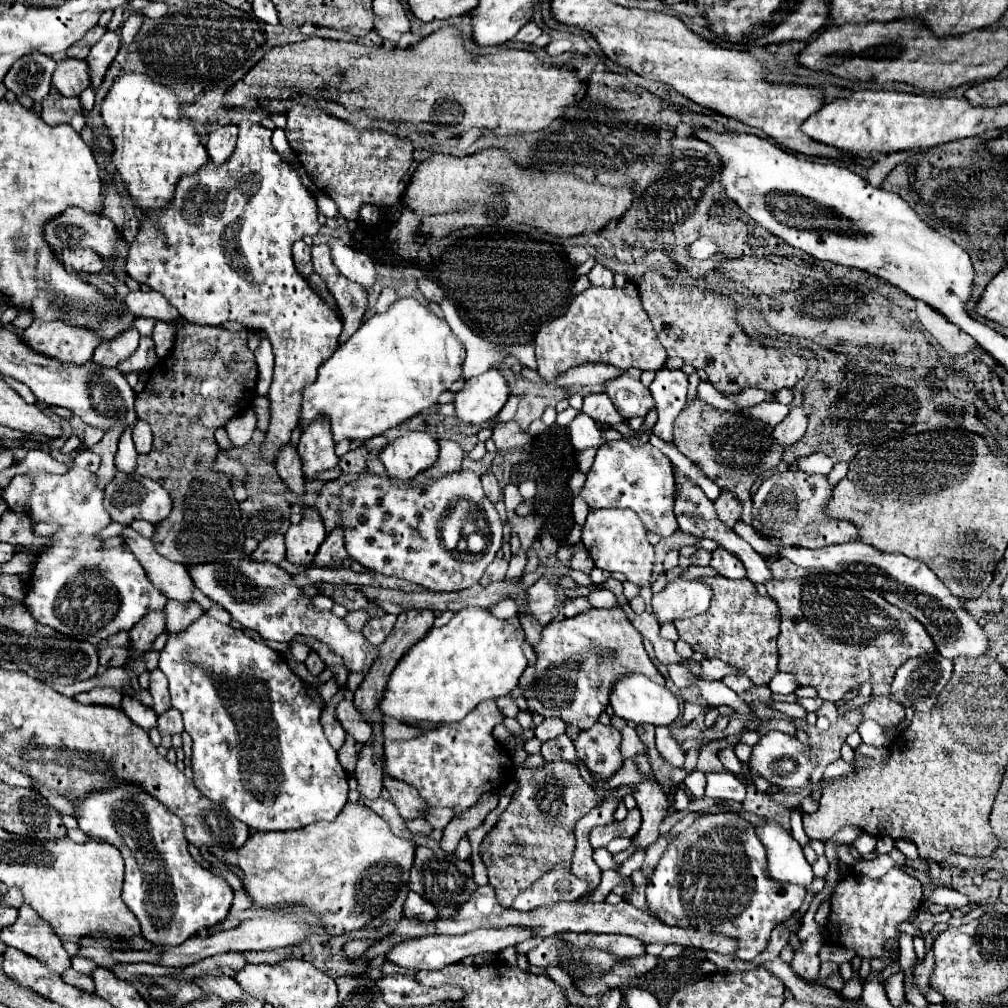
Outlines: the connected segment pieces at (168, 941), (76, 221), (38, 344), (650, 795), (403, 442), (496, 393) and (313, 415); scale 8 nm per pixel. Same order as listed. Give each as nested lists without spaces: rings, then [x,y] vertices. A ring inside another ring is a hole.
[[[124,783],[108,791],[96,791],[86,799],[70,799],[70,801],[76,803],[78,825],[88,837],[94,841],[106,841],[122,853],[126,863],[122,899],[140,921],[142,937],[146,941],[154,945],[174,947],[196,935],[200,929],[214,927],[216,923],[226,919],[234,897],[230,885],[224,881],[224,877],[210,873],[192,859],[192,855],[188,853],[188,841],[184,837],[182,821],[174,813],[170,813],[164,805],[156,803],[154,797],[150,797],[140,787]]]
[[[68,207],[60,217],[46,223],[44,235],[46,235],[46,241],[50,243],[50,247],[56,247],[56,251],[62,251],[62,249],[68,249],[68,247],[94,249],[104,263],[104,267],[100,271],[102,279],[106,283],[112,283],[112,287],[116,287],[118,295],[122,295],[122,297],[128,295],[128,287],[126,287],[124,279],[128,277],[126,257],[128,257],[130,245],[124,237],[120,237],[120,231],[116,229],[116,225],[114,225],[114,231],[112,231],[112,221],[108,217],[98,215],[98,213],[86,213],[86,211],[80,211],[78,207]],[[110,259],[112,259],[112,265],[110,265]]]
[[[34,321],[22,333],[22,339],[28,343],[28,347],[32,347],[32,351],[70,365],[88,363],[92,359],[94,347],[100,345],[100,337],[94,331],[78,329],[62,321]]]
[[[646,781],[634,785],[634,799],[638,803],[638,809],[642,813],[642,827],[634,835],[634,843],[638,847],[650,847],[658,841],[658,825],[662,823],[666,811],[668,811],[668,799],[662,791],[662,787],[656,781]]]
[[[406,431],[380,451],[380,461],[394,479],[412,479],[438,459],[438,443],[428,433]]]
[[[488,369],[486,373],[468,379],[462,391],[456,393],[456,419],[462,421],[462,425],[482,425],[498,415],[508,401],[508,395],[510,389],[502,373],[498,369]]]
[[[398,299],[386,313],[376,313],[342,343],[318,369],[318,379],[302,389],[302,415],[298,429],[304,431],[314,419],[328,417],[334,443],[344,439],[368,441],[390,427],[418,415],[436,403],[440,393],[460,379],[464,347],[448,323],[432,315],[416,299]]]

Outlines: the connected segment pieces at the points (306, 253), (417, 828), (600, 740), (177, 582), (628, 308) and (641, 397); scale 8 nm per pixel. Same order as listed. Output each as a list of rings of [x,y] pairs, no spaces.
[[[304,241],[294,243],[294,263],[302,277],[308,277],[310,273],[314,273],[312,261],[310,261],[310,247]]]
[[[424,817],[408,821],[406,823],[406,827],[413,833],[422,833],[425,835],[429,835],[433,830],[429,822]]]
[[[596,723],[588,731],[580,731],[574,739],[576,755],[586,769],[602,779],[610,779],[624,763],[620,755],[622,733],[612,725]]]
[[[124,527],[122,539],[130,547],[130,551],[136,555],[140,565],[144,567],[154,587],[158,587],[168,599],[174,599],[180,603],[192,601],[194,583],[186,567],[182,567],[180,563],[172,563],[166,557],[158,555],[154,549],[154,543],[138,535],[132,527]]]
[[[588,287],[576,295],[562,317],[542,325],[534,339],[534,349],[538,373],[548,383],[556,383],[564,371],[584,363],[608,363],[624,371],[632,367],[658,371],[668,359],[640,299],[626,295],[626,291],[618,287]]]
[[[624,373],[612,381],[606,381],[606,395],[612,399],[616,411],[626,417],[646,417],[656,407],[654,397],[640,379]]]

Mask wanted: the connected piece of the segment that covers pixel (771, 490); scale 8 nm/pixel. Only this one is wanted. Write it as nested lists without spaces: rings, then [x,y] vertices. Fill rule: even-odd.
[[[788,469],[766,479],[752,495],[752,526],[763,536],[782,546],[820,549],[832,543],[846,543],[858,539],[858,529],[848,521],[834,521],[826,517],[826,503],[832,495],[824,475],[806,475]]]

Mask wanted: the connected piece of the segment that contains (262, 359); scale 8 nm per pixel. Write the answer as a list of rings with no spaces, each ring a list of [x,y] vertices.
[[[268,339],[260,341],[260,347],[254,351],[256,363],[258,363],[258,395],[268,395],[270,383],[272,383],[272,369],[274,369],[274,353]]]

